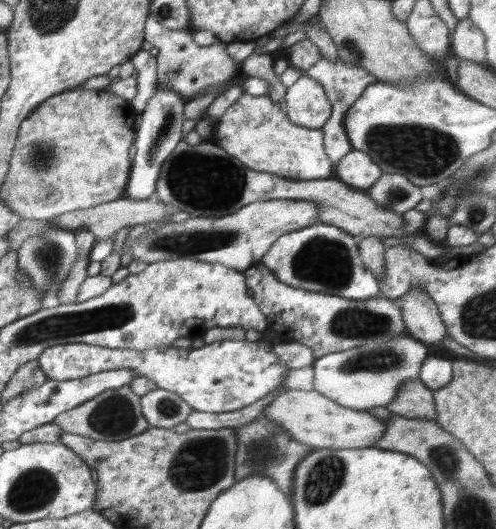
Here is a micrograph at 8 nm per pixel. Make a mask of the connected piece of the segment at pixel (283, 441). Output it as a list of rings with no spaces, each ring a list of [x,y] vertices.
[[[259,415],[254,421],[232,429],[235,430],[235,436],[237,436],[236,482],[243,480],[245,476],[251,476],[251,474],[267,476],[275,482],[275,486],[279,486],[281,492],[291,498],[293,476],[295,476],[297,464],[316,448],[295,441],[287,429],[281,429],[275,421],[267,419],[265,415]]]

